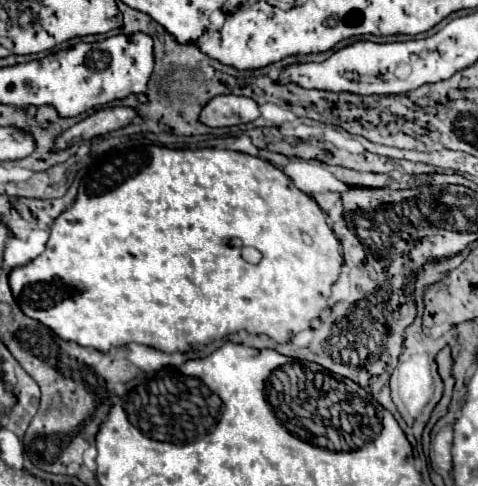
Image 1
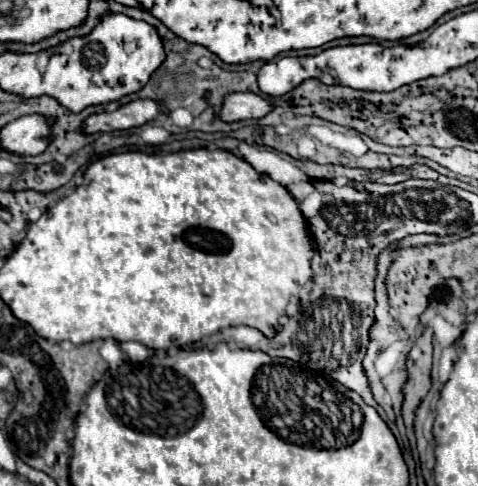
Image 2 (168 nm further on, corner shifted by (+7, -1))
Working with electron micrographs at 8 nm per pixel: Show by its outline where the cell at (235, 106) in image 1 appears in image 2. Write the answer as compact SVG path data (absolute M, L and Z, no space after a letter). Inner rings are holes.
M231 93L225 97L221 107L223 121L241 121L241 119L261 119L265 117L273 105L255 93Z

